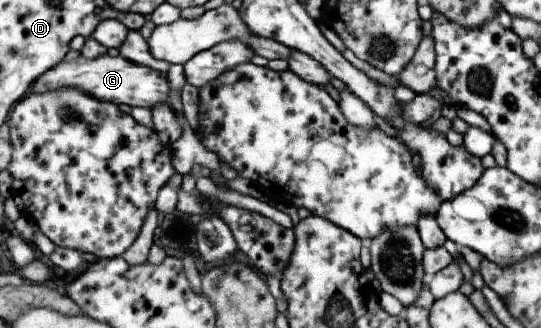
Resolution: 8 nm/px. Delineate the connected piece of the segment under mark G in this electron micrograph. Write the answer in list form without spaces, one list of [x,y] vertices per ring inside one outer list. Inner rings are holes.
[[[109,54],[92,60],[82,55],[72,60],[61,60],[53,68],[44,71],[34,81],[31,92],[44,94],[61,88],[75,88],[91,97],[96,97],[99,101],[148,110],[161,102],[168,103],[170,90],[166,75],[161,75],[148,67],[137,65],[120,55],[112,57]]]

